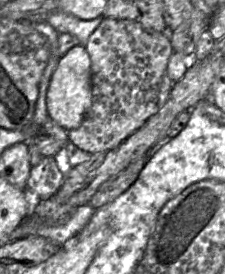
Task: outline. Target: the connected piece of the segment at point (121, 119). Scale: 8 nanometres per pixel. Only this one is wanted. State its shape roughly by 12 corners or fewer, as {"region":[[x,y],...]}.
{"region":[[104,18],[69,142],[117,148],[173,88],[168,33]]}

